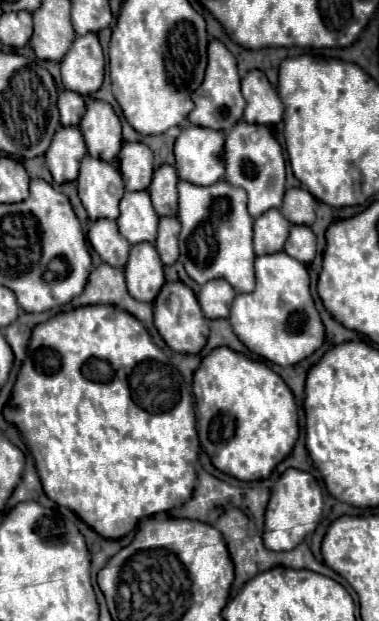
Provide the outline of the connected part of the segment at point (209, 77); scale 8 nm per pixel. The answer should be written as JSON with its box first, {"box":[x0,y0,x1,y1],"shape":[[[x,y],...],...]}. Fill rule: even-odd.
{"box":[188,40,246,132],"shape":[[[210,40],[208,44],[208,70],[204,74],[204,82],[196,88],[196,94],[192,94],[192,100],[196,108],[188,114],[188,120],[194,126],[204,126],[210,130],[228,132],[236,122],[242,120],[246,100],[240,92],[240,76],[236,70],[236,60],[230,54],[230,50],[220,40]]]}

